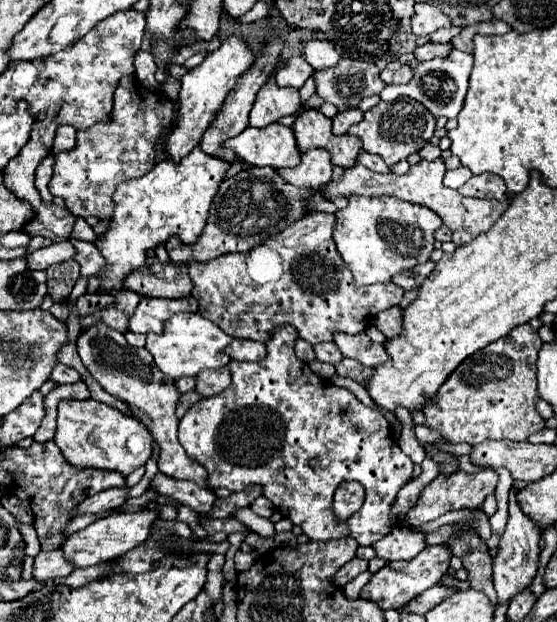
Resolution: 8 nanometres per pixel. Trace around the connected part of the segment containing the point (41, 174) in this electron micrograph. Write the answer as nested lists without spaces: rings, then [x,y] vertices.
[[[50,154],[36,170],[36,188],[40,190],[44,202],[52,202],[52,194],[48,192],[48,186],[46,186],[52,176],[52,164],[54,164],[54,154]]]

